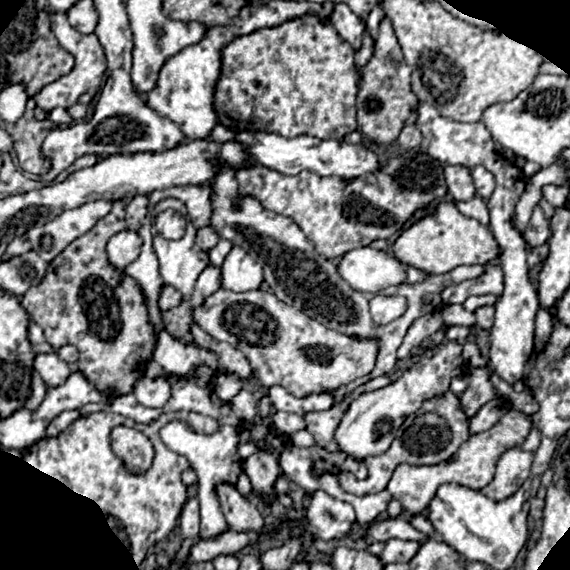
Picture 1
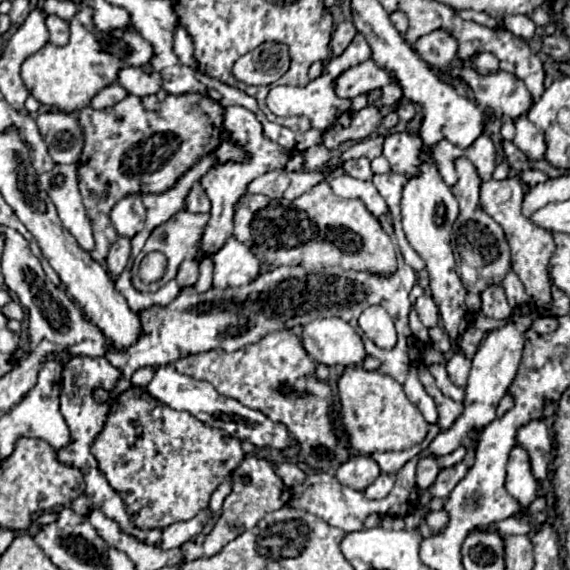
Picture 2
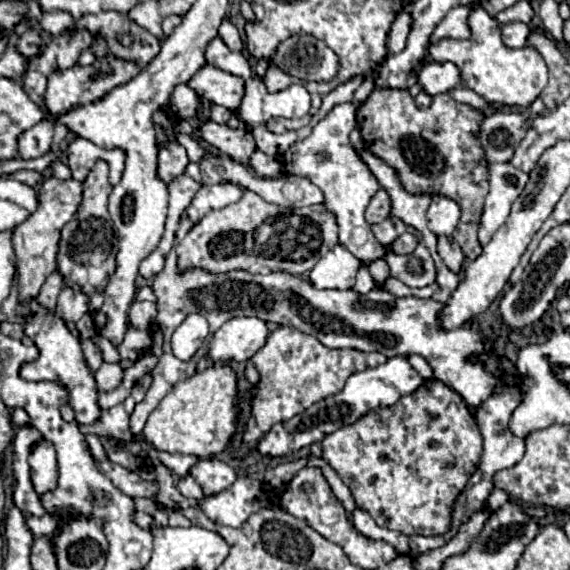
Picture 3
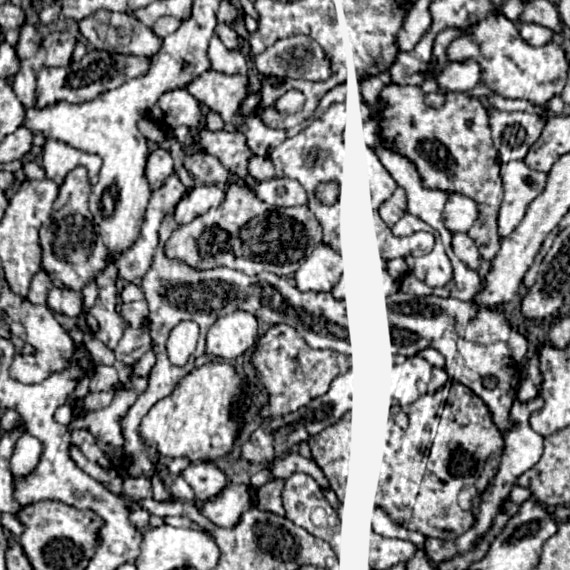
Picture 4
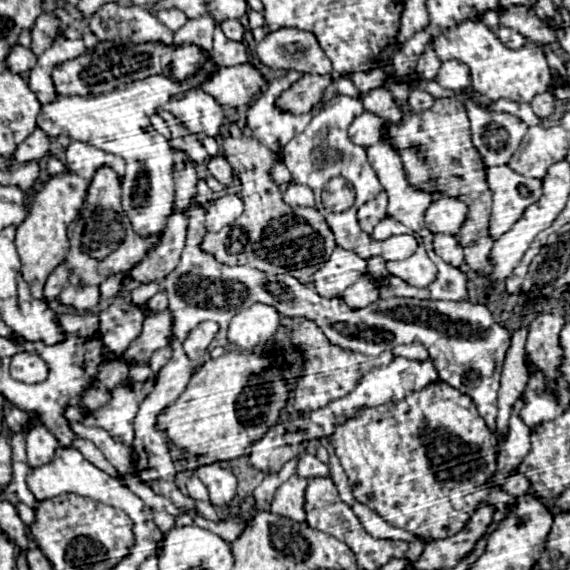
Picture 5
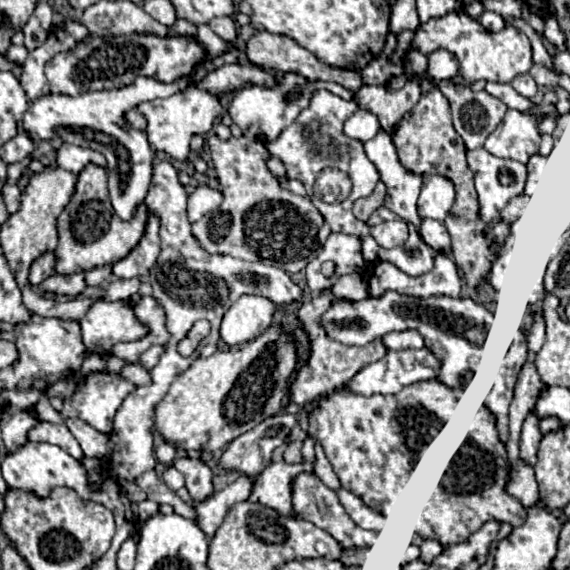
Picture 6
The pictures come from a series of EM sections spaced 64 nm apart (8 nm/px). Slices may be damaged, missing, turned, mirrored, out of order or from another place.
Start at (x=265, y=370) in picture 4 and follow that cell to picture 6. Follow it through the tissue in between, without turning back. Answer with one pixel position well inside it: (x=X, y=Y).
(x=330, y=364)

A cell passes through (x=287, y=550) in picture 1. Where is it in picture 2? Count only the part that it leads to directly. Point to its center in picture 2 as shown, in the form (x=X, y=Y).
(x=437, y=49)

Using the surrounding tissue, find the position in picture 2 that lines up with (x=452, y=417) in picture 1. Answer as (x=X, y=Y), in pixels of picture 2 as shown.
(x=489, y=274)

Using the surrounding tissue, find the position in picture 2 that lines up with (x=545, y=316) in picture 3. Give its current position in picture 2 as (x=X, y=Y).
(x=30, y=323)

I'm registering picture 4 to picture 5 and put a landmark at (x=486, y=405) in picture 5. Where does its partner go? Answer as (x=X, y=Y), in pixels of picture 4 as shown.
(x=504, y=411)

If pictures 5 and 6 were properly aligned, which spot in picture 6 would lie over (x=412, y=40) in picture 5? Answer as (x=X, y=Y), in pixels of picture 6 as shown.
(x=399, y=37)

